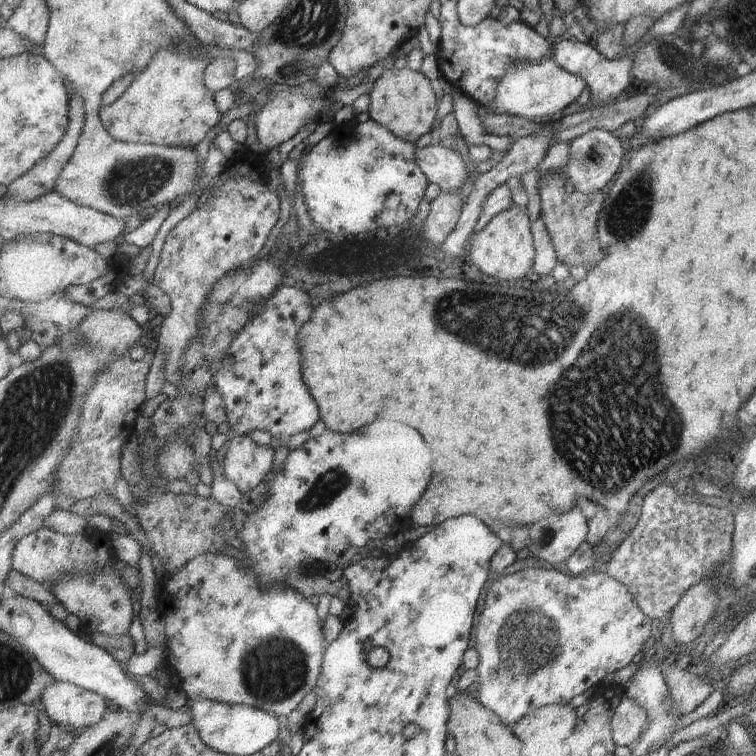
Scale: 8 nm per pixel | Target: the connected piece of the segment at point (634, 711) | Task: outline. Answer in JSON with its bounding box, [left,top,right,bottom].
[612,697,647,746]

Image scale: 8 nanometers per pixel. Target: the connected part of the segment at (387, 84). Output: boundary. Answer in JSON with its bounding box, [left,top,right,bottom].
[368,68,439,143]

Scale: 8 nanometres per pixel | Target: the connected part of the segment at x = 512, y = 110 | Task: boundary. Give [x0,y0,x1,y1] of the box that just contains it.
[484,58,587,120]

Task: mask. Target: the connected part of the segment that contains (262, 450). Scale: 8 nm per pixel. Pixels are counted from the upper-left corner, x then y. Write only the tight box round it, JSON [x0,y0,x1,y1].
[218,435,275,494]

